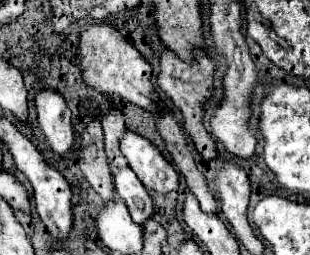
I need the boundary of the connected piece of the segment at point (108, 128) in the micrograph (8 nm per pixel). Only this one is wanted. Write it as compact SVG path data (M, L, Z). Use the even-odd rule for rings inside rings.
M111 107L103 119L103 133L105 133L105 153L111 165L127 165L125 157L119 151L119 137L125 129L125 117L119 109Z

